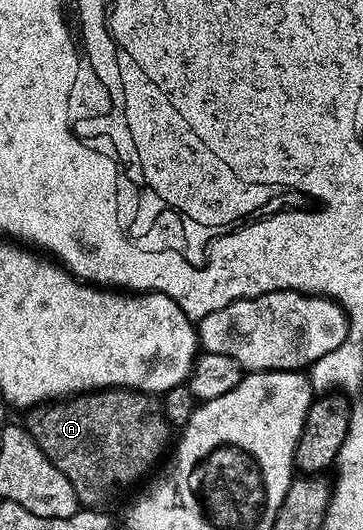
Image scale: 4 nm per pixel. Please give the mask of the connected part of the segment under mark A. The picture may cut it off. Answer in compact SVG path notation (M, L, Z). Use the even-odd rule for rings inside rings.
M90 390L84 394L74 394L64 400L34 406L28 414L29 435L33 437L35 444L39 444L39 448L43 448L47 460L51 460L51 464L55 464L55 468L59 468L59 472L63 472L63 476L71 480L71 488L75 488L77 501L85 508L104 507L104 502L119 497L124 490L131 489L140 478L148 479L154 473L153 465L161 457L166 457L171 446L171 425L165 415L162 399L145 394L141 390Z

